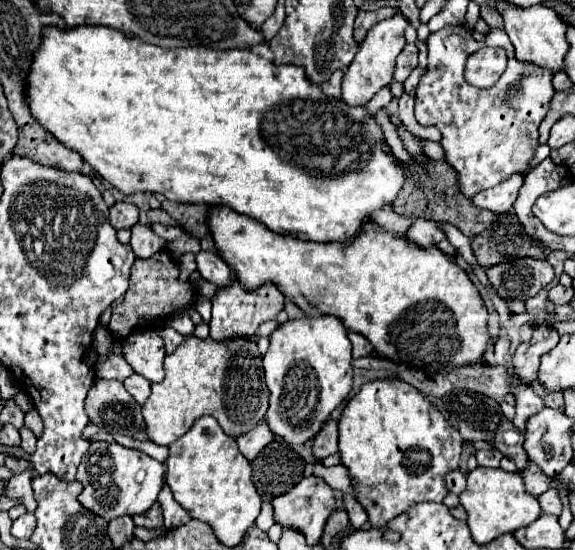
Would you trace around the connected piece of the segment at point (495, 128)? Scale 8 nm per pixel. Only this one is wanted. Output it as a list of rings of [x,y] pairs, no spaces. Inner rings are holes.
[[[448,26],[432,32],[426,46],[428,70],[416,88],[416,120],[422,126],[436,126],[440,130],[446,162],[456,168],[462,194],[472,198],[474,194],[496,186],[510,174],[522,174],[540,146],[538,126],[554,96],[554,74],[532,62],[518,62],[504,28],[492,28],[484,42],[476,42],[472,30],[466,30],[464,26]],[[484,46],[504,48],[508,54],[508,66],[492,88],[480,90],[464,80],[464,60],[468,54]]]

